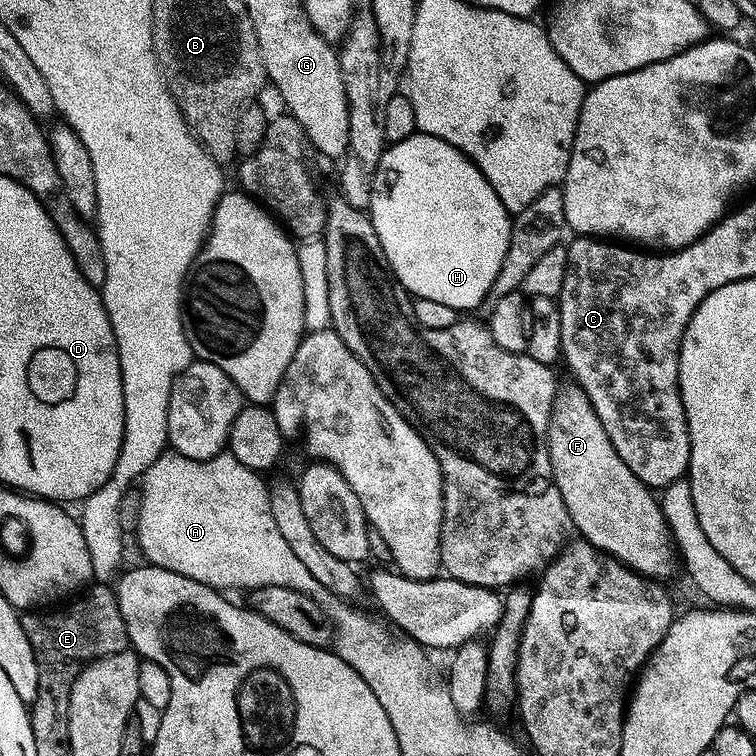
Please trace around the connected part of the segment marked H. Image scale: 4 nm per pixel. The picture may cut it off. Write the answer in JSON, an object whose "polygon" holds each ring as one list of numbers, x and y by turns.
{"polygon":[[417,130,410,138,397,144,388,144,382,158,376,167,372,179,372,202,370,205,372,225,378,234,378,242,382,242,382,250,392,267,392,275,413,297,430,298,434,302,443,302,446,306,456,309,457,313,464,314,467,308,476,308,480,303,488,300,488,292,494,286,494,278,498,278,498,270,502,270,502,258,506,258,506,250,510,246,513,217,509,215,506,206,498,198,494,186,478,170,478,166,466,154,462,154,450,142,437,136,427,136]]}

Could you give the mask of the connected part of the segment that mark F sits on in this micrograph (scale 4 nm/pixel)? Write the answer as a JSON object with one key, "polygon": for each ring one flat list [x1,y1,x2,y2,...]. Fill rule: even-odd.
{"polygon":[[569,382,569,384,561,383,556,389,556,401,552,407,552,417,550,418,550,426,548,427,548,453,550,454,550,466,552,467,552,477,558,486,558,494,562,494,562,502,569,512,572,519,572,527,583,539,589,540,594,547,602,550,606,554,610,554,616,560,621,560,627,568,632,568,640,575,649,577,657,582,667,581,667,576,672,576,676,572,676,564,678,568,678,552,674,547,672,534,668,530,668,523,664,520,664,511,660,509,660,502,657,493,651,488,647,488,644,483,633,474,630,466,626,466,626,462,622,462,622,458,618,458,618,450,614,450,614,442,610,442,610,438,606,438,606,430,602,430,602,422,598,422,598,414,594,410,594,406,590,402,590,398,580,389,579,384]]}

